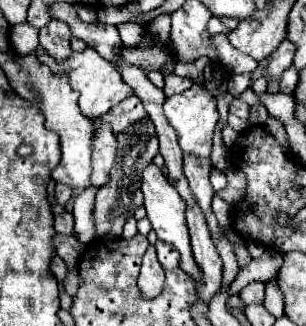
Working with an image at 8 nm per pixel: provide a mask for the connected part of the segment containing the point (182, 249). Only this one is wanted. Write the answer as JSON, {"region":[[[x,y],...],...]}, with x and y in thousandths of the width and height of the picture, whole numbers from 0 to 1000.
{"region":[[[487,500],[480,518],[467,518],[461,586],[474,598],[480,666],[500,684],[500,702],[507,702],[513,727],[526,739],[539,739],[539,745],[559,745],[592,776],[592,819],[598,819],[598,831],[618,837],[650,868],[650,825],[644,825],[644,813],[631,801],[631,776],[624,776],[624,752],[618,752],[618,715],[611,715],[611,690],[605,690],[605,623],[598,623],[598,610],[585,604],[572,574],[546,555],[546,543],[526,531],[526,518],[507,512],[500,500]]]}

